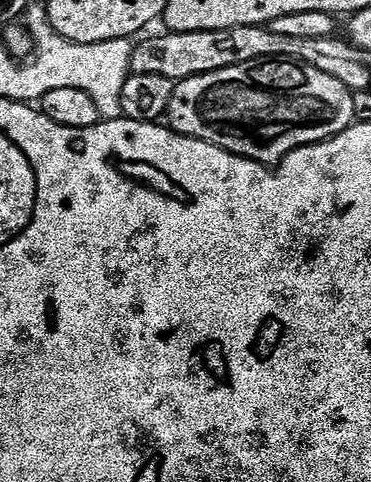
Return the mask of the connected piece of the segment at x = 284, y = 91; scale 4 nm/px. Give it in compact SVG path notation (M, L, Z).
M260 59L258 63L233 65L229 69L178 80L165 119L178 135L191 135L271 169L282 163L289 153L339 135L352 126L355 114L353 93L341 85L337 77L329 77L329 73L313 69L313 65L296 63L293 59Z

